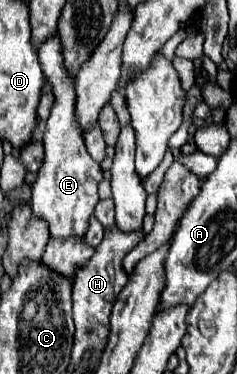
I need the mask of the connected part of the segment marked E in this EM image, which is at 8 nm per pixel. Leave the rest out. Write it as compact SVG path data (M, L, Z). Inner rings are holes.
M58 34L48 36L38 48L40 64L44 78L52 88L54 104L50 108L50 118L44 130L44 164L38 172L36 182L32 184L30 206L38 218L44 218L50 224L50 234L56 238L84 236L88 230L88 218L98 204L98 184L102 180L102 170L98 162L90 158L84 146L82 128L76 120L76 94L74 94L74 76L64 66L62 40Z

